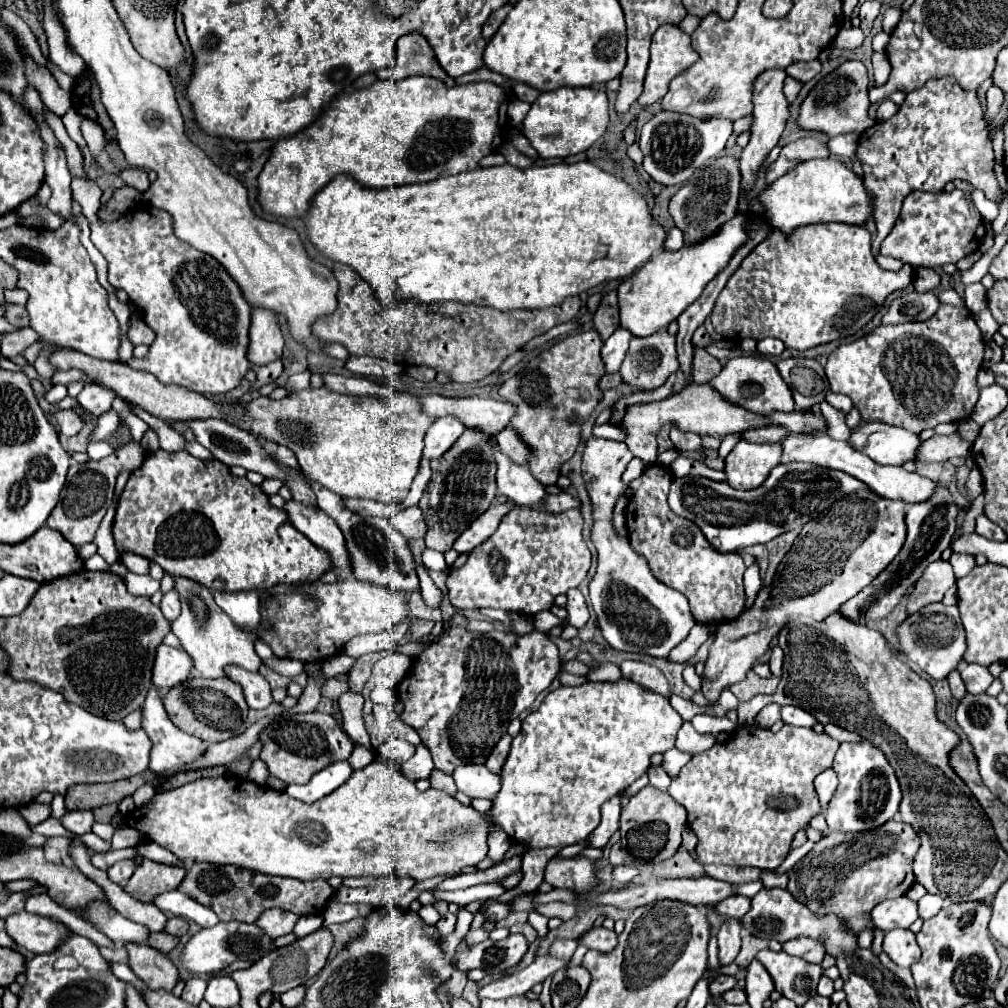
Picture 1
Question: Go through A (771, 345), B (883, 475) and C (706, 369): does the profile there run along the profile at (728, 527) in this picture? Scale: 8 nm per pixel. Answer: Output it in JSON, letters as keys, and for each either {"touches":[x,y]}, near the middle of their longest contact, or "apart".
{"A":"apart","B":{"touches":[835,469]},"C":"apart"}

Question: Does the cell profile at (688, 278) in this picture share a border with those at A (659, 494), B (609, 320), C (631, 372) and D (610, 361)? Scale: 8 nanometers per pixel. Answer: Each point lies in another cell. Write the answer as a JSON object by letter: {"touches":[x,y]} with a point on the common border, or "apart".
{"A":"apart","B":{"touches":[617,309]},"C":{"touches":[650,335]},"D":{"touches":[627,329]}}

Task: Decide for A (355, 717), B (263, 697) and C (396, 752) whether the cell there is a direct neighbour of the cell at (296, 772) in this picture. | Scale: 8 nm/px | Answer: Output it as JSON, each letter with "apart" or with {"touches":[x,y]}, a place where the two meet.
{"A":{"touches":[347,733]},"B":"apart","C":"apart"}

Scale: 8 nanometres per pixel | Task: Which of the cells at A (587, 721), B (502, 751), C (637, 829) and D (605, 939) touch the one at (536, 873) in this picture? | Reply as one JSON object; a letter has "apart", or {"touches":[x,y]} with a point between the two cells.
{"A":{"touches":[545,847]},"B":"apart","C":"apart","D":"apart"}

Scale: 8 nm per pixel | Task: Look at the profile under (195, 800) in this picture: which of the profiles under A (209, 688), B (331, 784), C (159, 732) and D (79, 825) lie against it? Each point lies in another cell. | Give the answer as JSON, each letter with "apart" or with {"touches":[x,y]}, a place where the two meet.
{"A":"apart","B":{"touches":[318,799]},"C":"apart","D":"apart"}

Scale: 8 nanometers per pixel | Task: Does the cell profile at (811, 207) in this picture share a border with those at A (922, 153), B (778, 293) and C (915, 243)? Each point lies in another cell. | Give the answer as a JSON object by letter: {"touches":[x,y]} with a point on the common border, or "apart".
{"A":{"touches":[872,195]},"B":{"touches":[816,223]},"C":"apart"}

